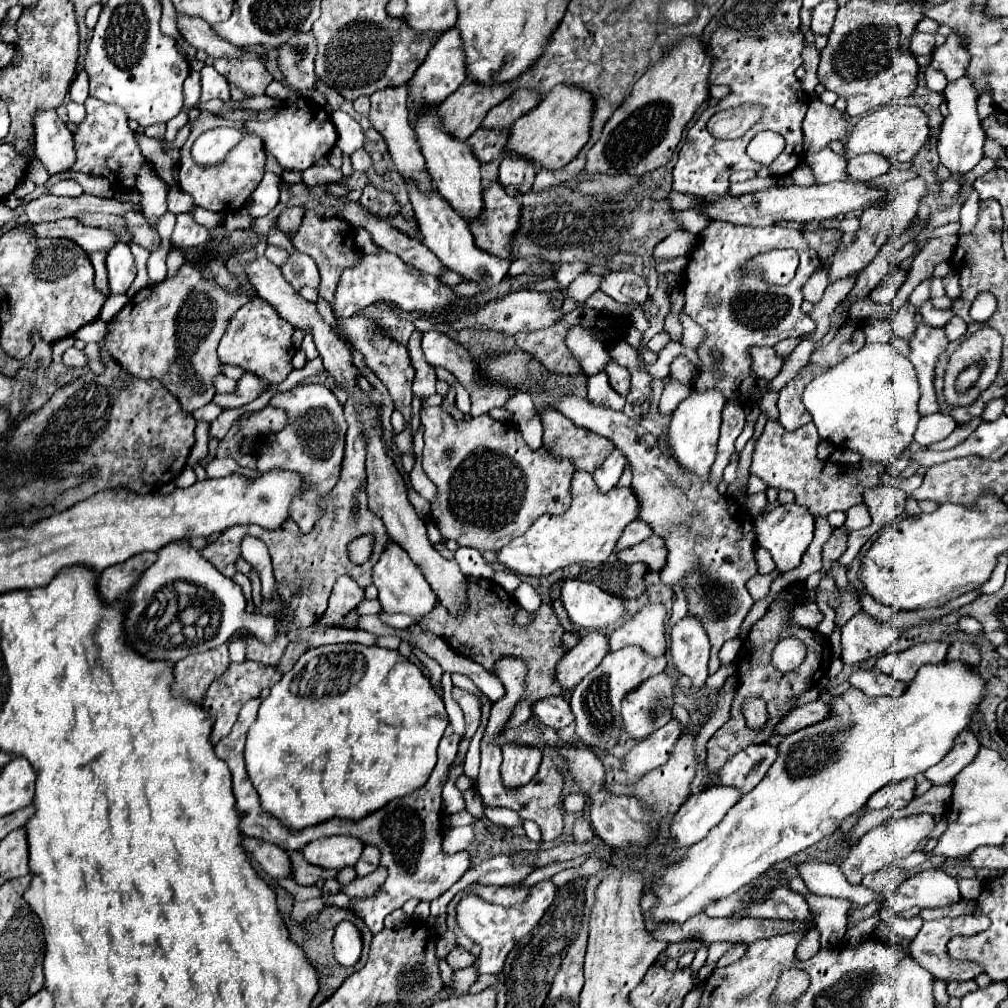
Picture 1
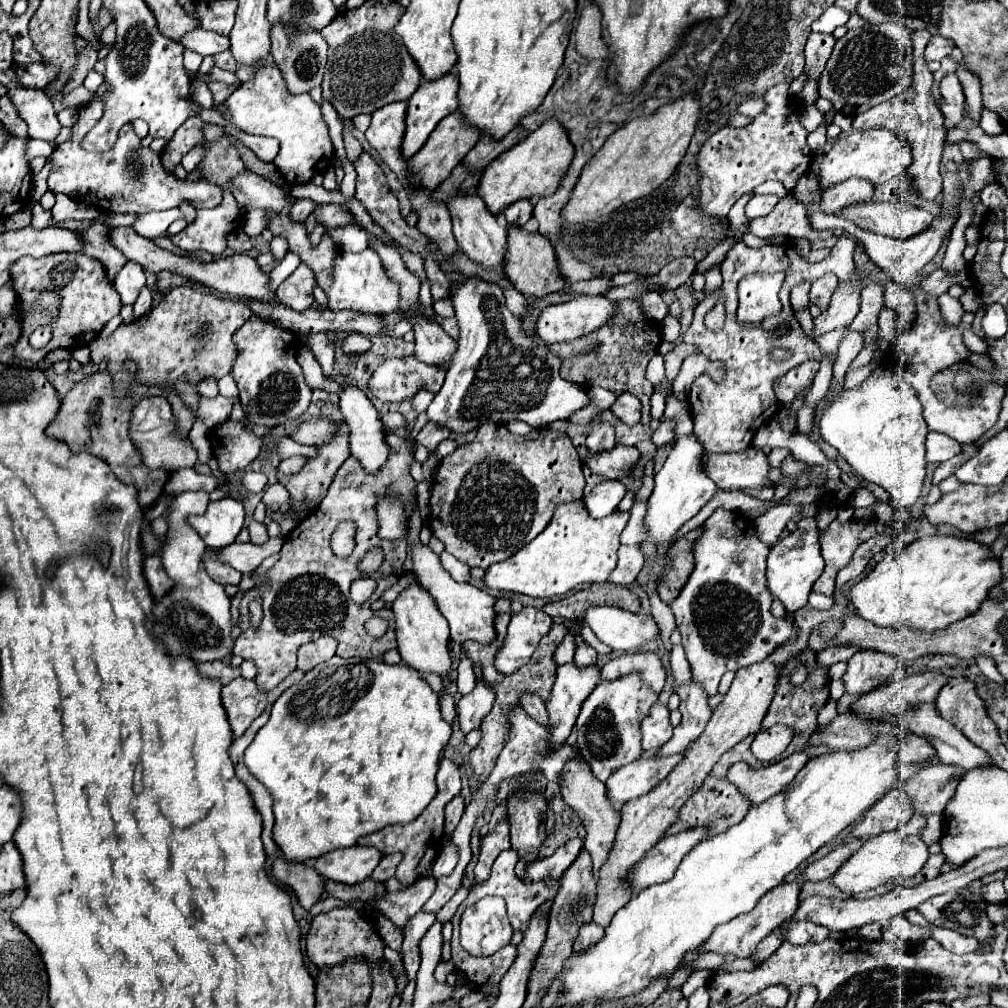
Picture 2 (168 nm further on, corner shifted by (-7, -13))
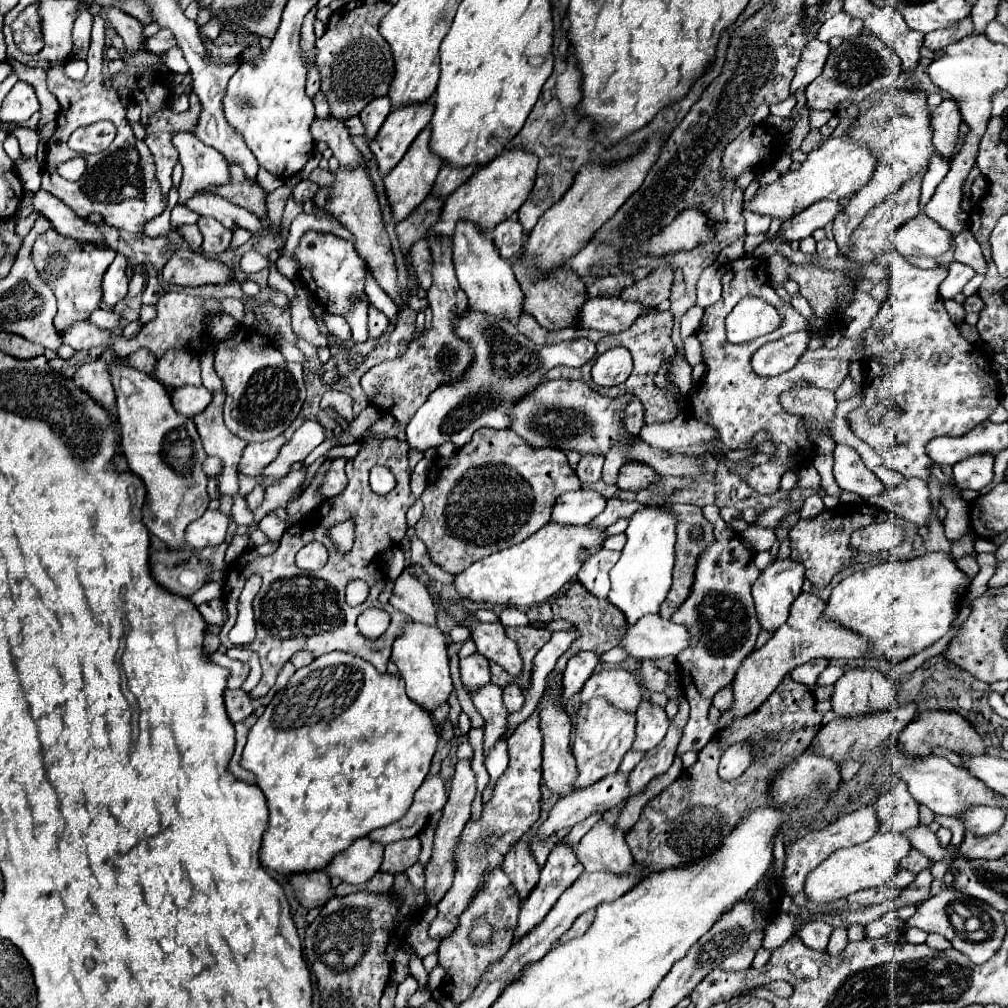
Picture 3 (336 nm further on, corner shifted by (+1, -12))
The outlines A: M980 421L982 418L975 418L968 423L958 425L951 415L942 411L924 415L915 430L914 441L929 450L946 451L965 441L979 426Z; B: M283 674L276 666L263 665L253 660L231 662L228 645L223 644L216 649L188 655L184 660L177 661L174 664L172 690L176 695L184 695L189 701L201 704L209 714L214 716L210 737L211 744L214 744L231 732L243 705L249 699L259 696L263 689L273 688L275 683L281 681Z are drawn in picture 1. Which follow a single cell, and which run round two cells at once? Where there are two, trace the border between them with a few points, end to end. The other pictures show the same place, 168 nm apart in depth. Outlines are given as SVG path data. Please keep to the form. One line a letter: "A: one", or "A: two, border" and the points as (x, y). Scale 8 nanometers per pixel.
A: two, border (958, 426), (947, 437), (927, 447)
B: two, border (231, 662), (206, 689), (200, 703)

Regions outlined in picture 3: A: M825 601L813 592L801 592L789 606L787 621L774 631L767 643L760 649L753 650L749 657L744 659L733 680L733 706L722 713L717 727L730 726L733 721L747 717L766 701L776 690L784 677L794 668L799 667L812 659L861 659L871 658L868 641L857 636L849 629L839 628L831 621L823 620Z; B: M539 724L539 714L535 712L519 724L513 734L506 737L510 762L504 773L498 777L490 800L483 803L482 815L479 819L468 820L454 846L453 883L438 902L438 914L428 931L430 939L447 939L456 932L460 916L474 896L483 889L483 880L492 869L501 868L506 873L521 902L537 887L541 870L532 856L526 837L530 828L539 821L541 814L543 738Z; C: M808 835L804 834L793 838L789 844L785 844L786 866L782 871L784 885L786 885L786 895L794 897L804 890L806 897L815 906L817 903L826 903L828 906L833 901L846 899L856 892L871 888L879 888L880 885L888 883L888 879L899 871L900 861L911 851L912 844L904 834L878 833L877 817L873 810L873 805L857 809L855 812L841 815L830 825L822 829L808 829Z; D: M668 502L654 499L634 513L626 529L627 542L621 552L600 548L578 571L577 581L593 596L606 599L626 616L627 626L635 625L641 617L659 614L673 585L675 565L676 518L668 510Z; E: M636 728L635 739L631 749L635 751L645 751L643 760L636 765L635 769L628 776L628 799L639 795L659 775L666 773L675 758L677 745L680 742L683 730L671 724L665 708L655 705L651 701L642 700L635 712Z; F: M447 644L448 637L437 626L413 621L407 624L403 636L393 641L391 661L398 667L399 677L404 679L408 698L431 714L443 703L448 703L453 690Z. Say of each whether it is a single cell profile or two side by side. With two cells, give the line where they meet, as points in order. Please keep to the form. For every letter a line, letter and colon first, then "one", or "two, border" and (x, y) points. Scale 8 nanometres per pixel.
A: one
B: two, border (525, 838), (503, 858), (501, 867)
C: two, border (876, 831), (870, 838), (862, 842), (831, 852), (804, 877), (803, 889)
D: two, border (621, 552), (608, 573), (610, 581), (608, 597)
E: two, border (670, 723), (665, 735), (645, 752)
F: one

